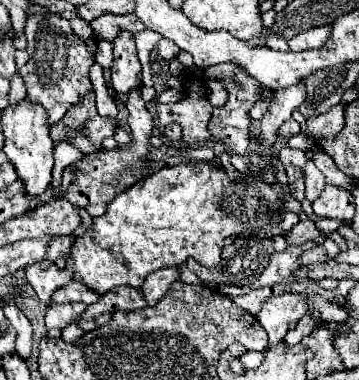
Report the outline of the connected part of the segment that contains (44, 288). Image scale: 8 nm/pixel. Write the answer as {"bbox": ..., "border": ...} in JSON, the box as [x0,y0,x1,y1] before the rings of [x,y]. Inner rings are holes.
{"bbox":[24,259,72,305],"border":[[[46,259],[34,265],[28,265],[24,273],[26,273],[28,283],[34,287],[38,299],[46,305],[50,305],[52,293],[72,279],[72,273],[68,269],[58,269],[56,263],[46,261]]]}

